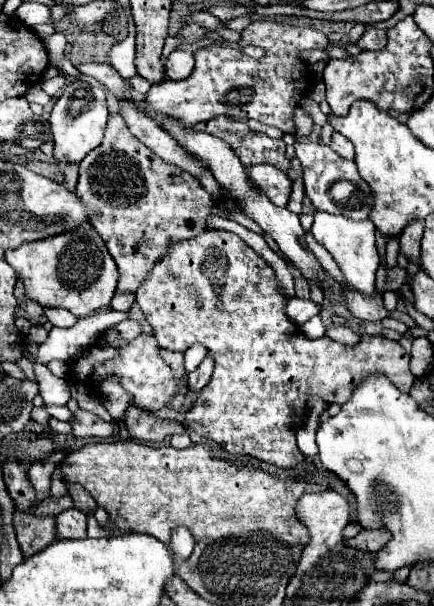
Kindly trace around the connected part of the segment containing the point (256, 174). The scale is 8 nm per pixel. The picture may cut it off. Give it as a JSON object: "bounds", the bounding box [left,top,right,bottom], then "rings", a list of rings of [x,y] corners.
{"bounds":[249,163,293,207],"rings":[[[261,163],[261,165],[253,165],[249,169],[249,177],[253,179],[253,183],[265,191],[265,195],[277,205],[277,207],[287,207],[289,199],[291,199],[291,187],[293,181],[287,177],[285,171],[275,169],[273,165]]]}

